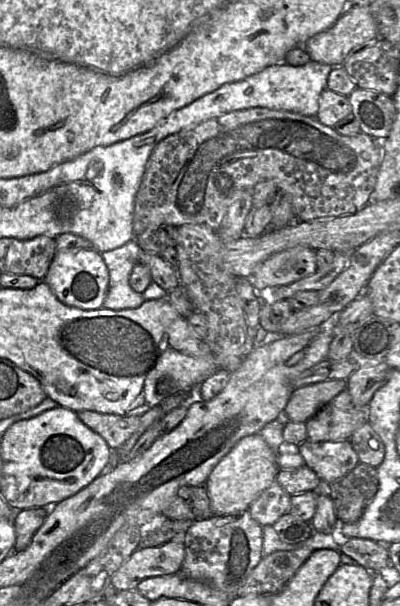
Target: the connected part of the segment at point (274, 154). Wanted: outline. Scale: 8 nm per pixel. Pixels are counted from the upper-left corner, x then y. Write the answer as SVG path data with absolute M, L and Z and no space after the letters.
M261 107L233 111L218 118L200 123L191 129L185 129L178 133L171 134L157 144L147 161L145 173L135 197L133 232L135 236L138 236L149 227L157 227L163 224L176 227L184 224L206 224L217 231L229 206L241 193L244 191L253 191L257 183L265 180L273 181L277 189L289 194L293 214L298 221L307 222L318 218L335 218L344 215L352 215L360 211L369 202L370 194L376 184L382 157L383 147L381 141L361 132L352 136L340 135L332 127L322 124L316 117L309 117L291 111L273 110Z

